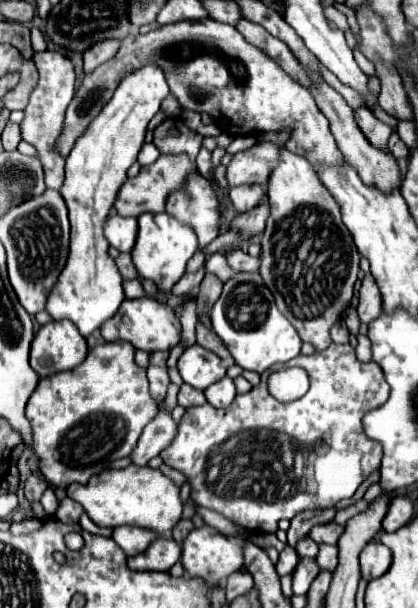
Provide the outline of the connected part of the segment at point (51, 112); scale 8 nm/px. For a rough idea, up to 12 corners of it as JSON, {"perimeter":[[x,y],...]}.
{"perimeter":[[34,53],[40,79],[24,109],[22,139],[38,149],[46,187],[60,191],[52,151],[74,97],[74,65]]}

